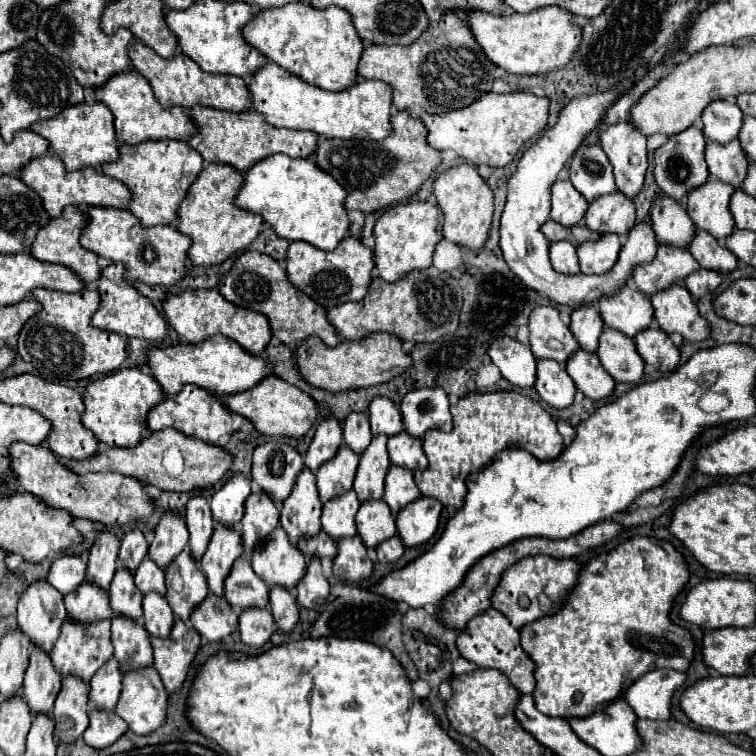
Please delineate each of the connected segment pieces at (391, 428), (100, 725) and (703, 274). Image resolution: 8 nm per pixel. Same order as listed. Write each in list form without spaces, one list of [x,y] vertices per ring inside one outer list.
[[[375,396],[369,404],[369,420],[373,434],[387,434],[395,436],[403,430],[403,420],[399,408],[393,404],[393,400],[385,396]]]
[[[89,710],[89,726],[83,732],[83,740],[93,748],[107,748],[125,730],[127,730],[127,724],[115,712]]]
[[[699,268],[685,278],[685,288],[691,292],[693,298],[701,298],[713,292],[719,284],[721,284],[721,276],[715,270],[707,270],[707,268]]]

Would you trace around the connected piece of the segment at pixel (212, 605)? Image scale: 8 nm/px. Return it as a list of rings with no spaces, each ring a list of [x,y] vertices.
[[[207,594],[207,598],[189,616],[195,630],[209,642],[217,642],[237,630],[239,614],[223,596]]]

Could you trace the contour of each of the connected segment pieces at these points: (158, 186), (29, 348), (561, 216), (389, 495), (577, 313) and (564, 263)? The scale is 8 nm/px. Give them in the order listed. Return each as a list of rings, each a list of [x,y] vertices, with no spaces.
[[[151,140],[135,146],[121,144],[119,160],[101,166],[101,172],[123,182],[131,192],[129,212],[139,218],[143,226],[171,224],[177,220],[177,208],[187,194],[191,182],[203,168],[203,158],[191,150],[183,140]]]
[[[35,288],[31,296],[41,304],[41,312],[31,316],[17,338],[17,354],[21,352],[21,358],[29,362],[41,378],[51,380],[51,382],[61,382],[61,380],[81,380],[81,378],[93,378],[93,376],[103,376],[107,372],[113,372],[121,366],[125,360],[125,340],[119,334],[105,332],[99,328],[93,328],[89,324],[91,316],[99,308],[99,292],[85,288],[79,292],[55,292],[47,288]]]
[[[557,180],[551,186],[551,220],[569,228],[581,224],[583,210],[587,210],[587,200],[571,186],[571,182]]]
[[[389,466],[387,470],[387,480],[385,480],[385,494],[383,500],[389,504],[393,516],[413,500],[421,496],[419,488],[415,486],[413,472],[405,470],[401,466]]]
[[[587,304],[587,306],[575,308],[571,312],[569,328],[583,350],[595,352],[595,346],[599,344],[599,332],[603,332],[603,320],[599,318],[597,306]]]
[[[551,242],[549,244],[549,260],[555,272],[561,274],[579,274],[575,246],[571,242]]]

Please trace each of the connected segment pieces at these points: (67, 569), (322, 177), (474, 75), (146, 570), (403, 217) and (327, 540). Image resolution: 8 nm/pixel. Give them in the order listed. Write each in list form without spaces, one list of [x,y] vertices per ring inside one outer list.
[[[59,556],[49,570],[47,582],[61,590],[63,594],[69,594],[85,580],[85,562],[81,556]]]
[[[273,154],[255,162],[245,174],[243,184],[235,196],[235,206],[247,212],[255,212],[269,224],[279,238],[303,240],[319,250],[335,250],[335,246],[349,236],[347,210],[343,208],[343,188],[333,182],[329,174],[323,174],[311,160],[287,158]]]
[[[447,12],[409,46],[369,44],[361,54],[357,74],[367,80],[389,84],[395,110],[409,110],[415,106],[415,110],[443,114],[469,106],[475,98],[487,94],[497,76],[497,68],[493,62],[487,62],[473,34],[467,32],[467,24],[453,12]]]
[[[147,556],[135,570],[135,584],[143,594],[147,592],[165,594],[165,572]]]
[[[407,202],[397,204],[377,218],[373,236],[375,236],[375,268],[379,278],[391,282],[403,276],[407,270],[429,268],[435,244],[443,238],[439,230],[439,222],[443,220],[443,212],[431,202]]]
[[[323,530],[313,538],[299,538],[297,548],[303,554],[313,554],[313,556],[319,556],[319,558],[335,558],[335,550],[337,550],[335,540]]]

